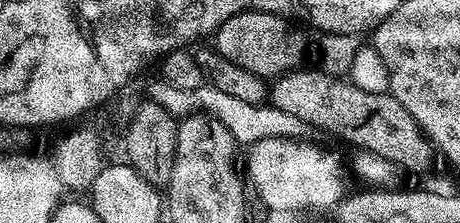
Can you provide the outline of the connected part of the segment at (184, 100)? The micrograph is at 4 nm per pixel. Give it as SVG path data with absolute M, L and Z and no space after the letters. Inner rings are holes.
M158 82L149 88L149 96L154 105L167 110L174 118L186 118L194 114L204 114L223 122L234 140L241 146L255 146L261 140L284 140L292 137L292 132L302 131L300 120L293 119L291 114L272 106L262 106L251 102L242 102L232 94L223 94L223 90L212 86L202 86L197 90L181 90L166 82Z

